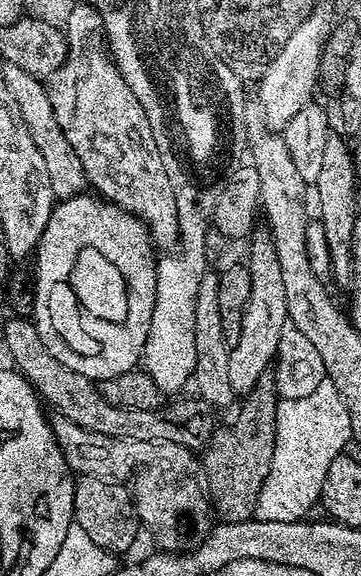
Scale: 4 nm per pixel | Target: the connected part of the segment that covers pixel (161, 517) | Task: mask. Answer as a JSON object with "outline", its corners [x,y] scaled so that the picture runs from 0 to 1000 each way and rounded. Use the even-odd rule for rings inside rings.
{"outline":[[[186,726],[152,727],[144,738],[155,771],[166,771],[166,785],[177,785],[197,818],[341,844],[371,866],[385,908],[421,924],[440,957],[524,958],[565,939],[587,918],[587,873],[554,828],[540,783],[474,767],[321,764],[310,757],[277,757],[277,750],[244,750]]]}

